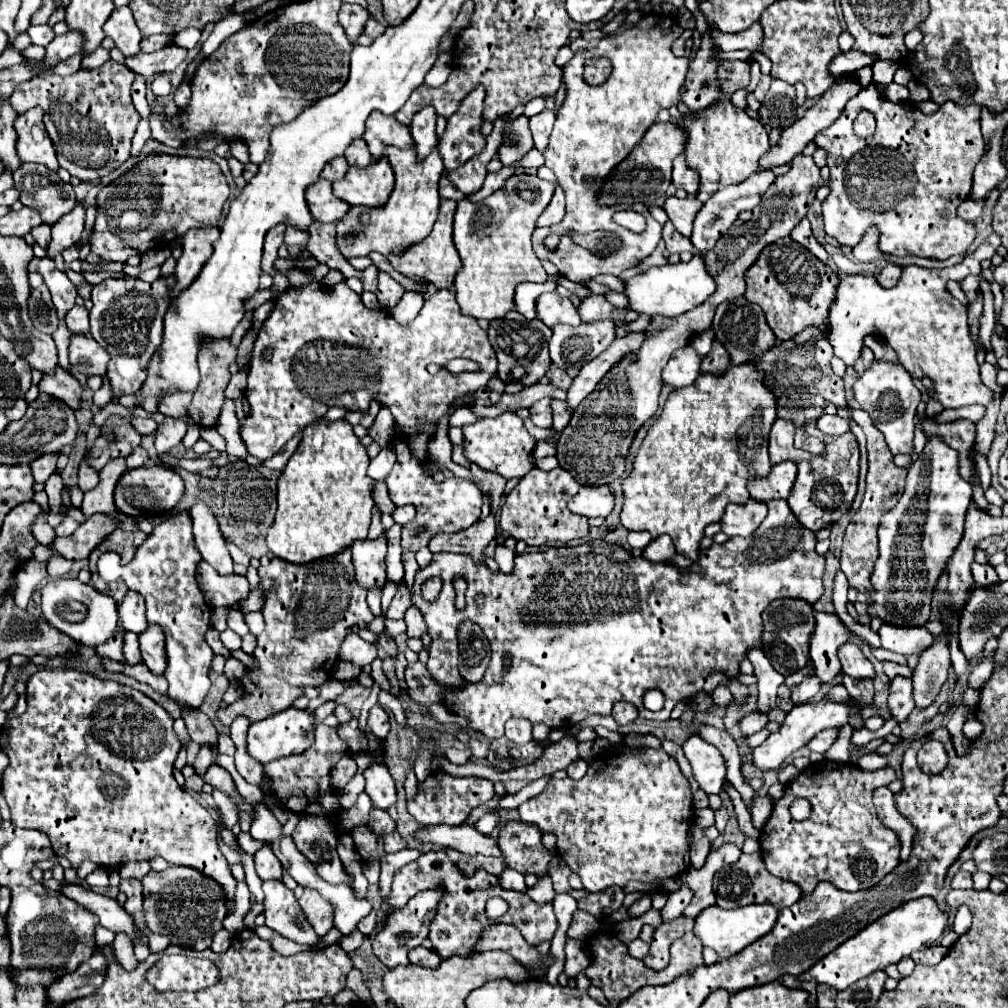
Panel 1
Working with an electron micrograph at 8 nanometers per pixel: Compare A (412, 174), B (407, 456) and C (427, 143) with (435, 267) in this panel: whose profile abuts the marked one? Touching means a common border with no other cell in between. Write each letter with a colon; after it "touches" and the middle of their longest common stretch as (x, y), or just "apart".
A: touches (424, 238)
B: touches (441, 288)
C: apart

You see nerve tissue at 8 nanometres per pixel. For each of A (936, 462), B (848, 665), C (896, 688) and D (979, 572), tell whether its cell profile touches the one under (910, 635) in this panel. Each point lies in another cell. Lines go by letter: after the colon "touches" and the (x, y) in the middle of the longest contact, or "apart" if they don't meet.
A: touches (903, 626)
B: apart
C: apart
D: apart

